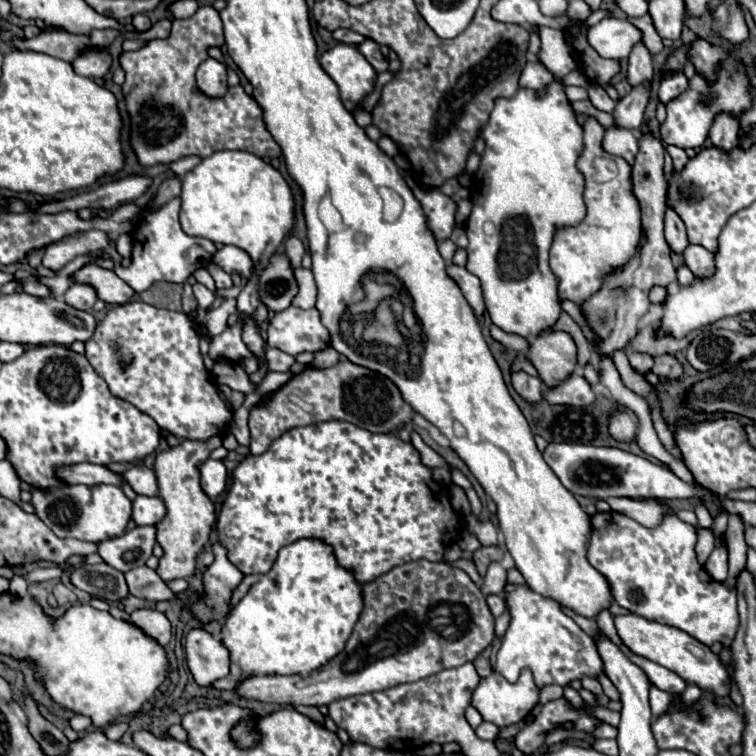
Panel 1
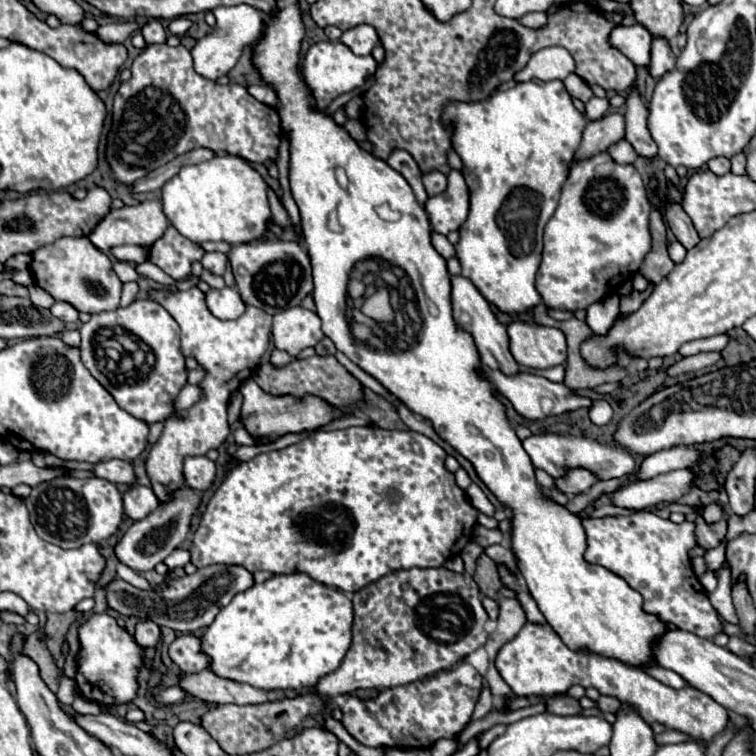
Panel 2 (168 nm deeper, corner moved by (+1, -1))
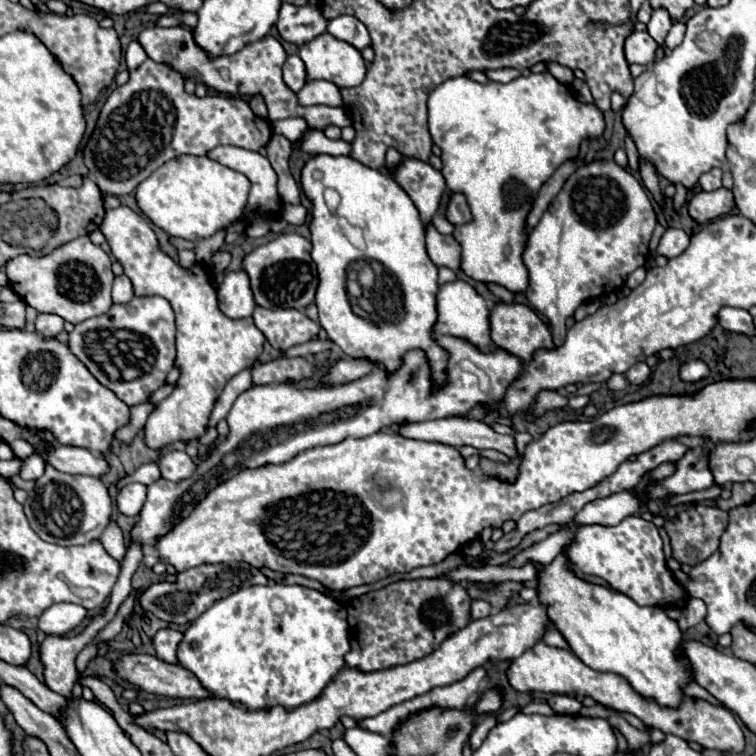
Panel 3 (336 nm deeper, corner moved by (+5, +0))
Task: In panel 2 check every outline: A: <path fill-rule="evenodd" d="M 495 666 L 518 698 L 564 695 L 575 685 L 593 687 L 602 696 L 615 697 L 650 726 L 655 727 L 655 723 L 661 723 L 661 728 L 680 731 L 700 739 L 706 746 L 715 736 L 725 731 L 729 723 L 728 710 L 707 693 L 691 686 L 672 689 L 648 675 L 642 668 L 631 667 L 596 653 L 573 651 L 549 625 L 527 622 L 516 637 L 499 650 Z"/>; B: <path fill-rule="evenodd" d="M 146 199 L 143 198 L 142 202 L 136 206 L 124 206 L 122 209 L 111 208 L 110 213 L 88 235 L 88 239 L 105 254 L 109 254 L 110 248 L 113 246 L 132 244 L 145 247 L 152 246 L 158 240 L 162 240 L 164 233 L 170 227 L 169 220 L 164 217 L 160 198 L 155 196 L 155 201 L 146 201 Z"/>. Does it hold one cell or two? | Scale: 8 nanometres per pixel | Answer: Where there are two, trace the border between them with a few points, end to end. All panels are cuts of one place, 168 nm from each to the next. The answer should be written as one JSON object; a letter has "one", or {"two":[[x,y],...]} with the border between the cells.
{"A":"one","B":"one"}

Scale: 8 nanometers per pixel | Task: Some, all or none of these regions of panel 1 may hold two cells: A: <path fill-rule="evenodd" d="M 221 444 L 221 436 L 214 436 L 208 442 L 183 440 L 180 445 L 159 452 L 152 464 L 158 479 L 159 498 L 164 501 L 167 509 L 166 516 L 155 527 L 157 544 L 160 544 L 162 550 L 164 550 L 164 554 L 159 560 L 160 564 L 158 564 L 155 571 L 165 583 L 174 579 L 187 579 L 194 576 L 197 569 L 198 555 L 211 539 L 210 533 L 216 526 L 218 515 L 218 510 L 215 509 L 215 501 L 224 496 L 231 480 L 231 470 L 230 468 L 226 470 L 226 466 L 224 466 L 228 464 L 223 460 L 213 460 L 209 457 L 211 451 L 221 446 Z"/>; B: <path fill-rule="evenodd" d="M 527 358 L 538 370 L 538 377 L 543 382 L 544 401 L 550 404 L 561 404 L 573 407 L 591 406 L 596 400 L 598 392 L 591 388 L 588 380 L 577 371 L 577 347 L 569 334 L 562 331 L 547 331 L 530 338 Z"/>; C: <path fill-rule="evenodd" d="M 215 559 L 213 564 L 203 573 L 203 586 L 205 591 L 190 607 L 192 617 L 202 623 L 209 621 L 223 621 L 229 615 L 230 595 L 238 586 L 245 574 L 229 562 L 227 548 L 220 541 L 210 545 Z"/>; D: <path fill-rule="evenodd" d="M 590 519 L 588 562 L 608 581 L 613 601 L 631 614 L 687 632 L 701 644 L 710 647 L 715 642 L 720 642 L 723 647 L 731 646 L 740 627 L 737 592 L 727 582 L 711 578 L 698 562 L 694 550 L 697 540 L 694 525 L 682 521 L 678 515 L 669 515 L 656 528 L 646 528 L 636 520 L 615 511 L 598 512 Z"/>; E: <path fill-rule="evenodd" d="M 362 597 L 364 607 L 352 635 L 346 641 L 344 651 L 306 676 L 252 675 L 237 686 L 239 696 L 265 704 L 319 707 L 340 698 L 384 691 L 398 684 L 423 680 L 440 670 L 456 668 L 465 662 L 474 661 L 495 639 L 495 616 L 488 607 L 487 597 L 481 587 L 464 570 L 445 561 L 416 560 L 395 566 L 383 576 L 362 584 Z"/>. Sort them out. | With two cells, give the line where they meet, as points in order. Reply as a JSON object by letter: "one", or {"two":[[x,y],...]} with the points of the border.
{"A":{"two":[[208,456],[198,467],[199,483],[201,489],[210,498],[215,500]]},"B":{"two":[[576,371],[555,386],[544,390]]},"C":"one","D":"one","E":"one"}

